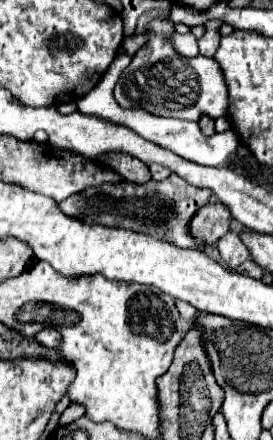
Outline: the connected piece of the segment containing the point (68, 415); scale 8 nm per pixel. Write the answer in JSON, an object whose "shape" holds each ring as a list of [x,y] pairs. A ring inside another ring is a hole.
{"shape":[[[71,404],[71,406],[61,414],[61,424],[69,424],[69,422],[81,418],[83,414],[85,414],[85,408],[83,408],[83,406],[79,406],[79,404]]]}

